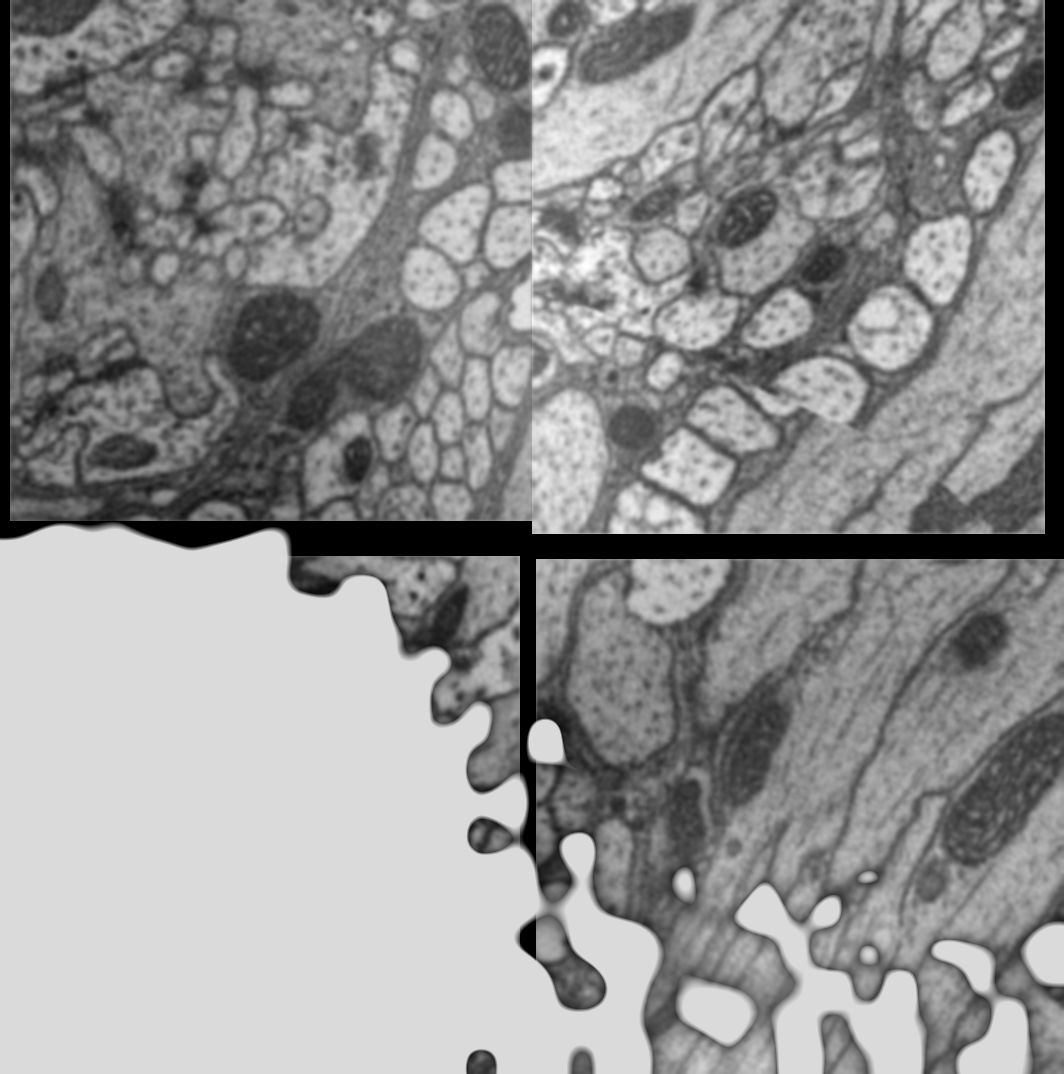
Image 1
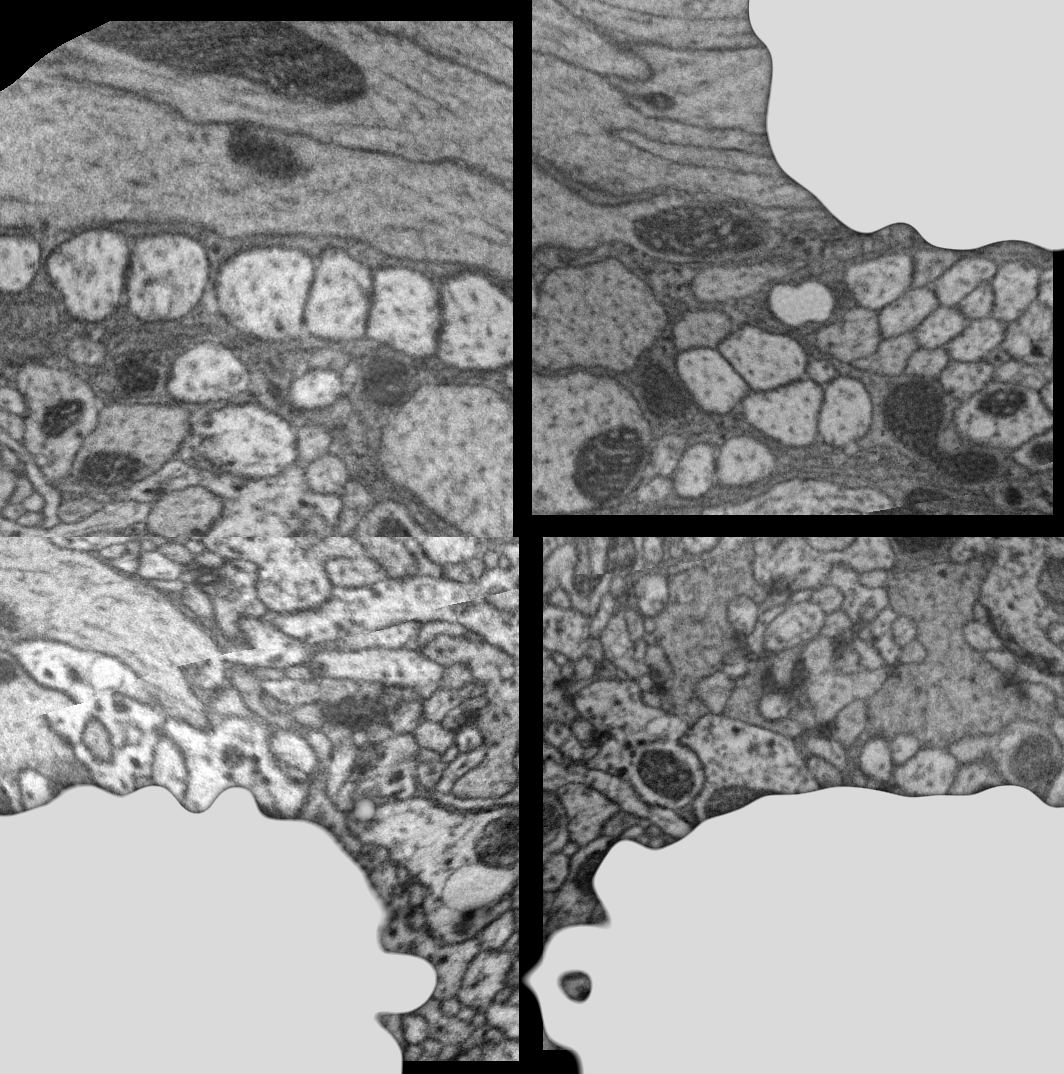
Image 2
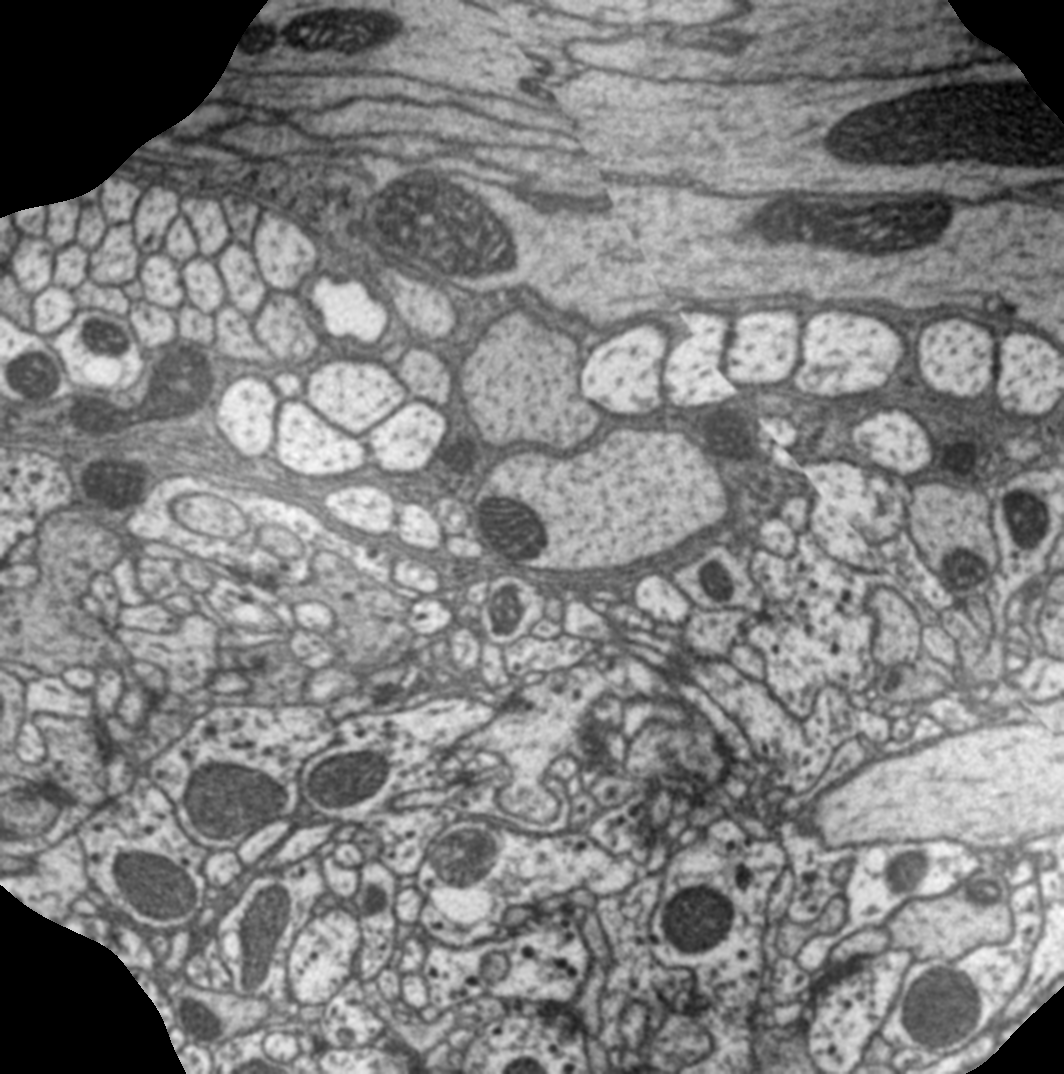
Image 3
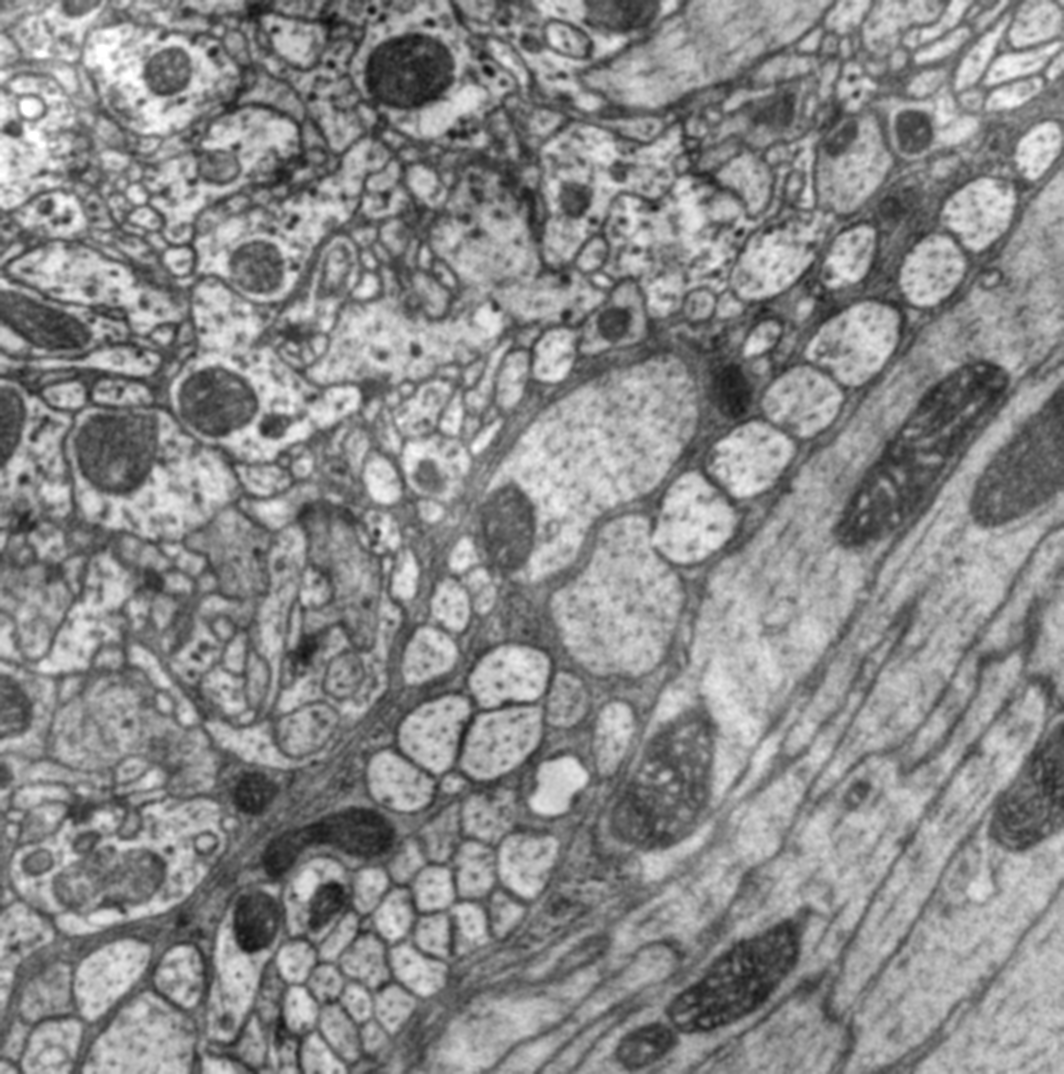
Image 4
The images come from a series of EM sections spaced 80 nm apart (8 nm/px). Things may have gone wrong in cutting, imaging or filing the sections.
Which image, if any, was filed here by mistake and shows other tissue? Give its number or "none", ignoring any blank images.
none

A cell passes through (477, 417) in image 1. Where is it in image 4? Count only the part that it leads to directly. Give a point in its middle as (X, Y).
(473, 863)

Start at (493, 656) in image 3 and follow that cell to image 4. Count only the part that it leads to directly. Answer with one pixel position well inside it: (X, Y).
(385, 438)

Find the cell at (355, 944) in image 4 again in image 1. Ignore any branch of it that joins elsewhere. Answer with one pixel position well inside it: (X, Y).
(405, 509)

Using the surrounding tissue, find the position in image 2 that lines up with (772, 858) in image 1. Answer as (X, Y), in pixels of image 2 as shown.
(670, 146)

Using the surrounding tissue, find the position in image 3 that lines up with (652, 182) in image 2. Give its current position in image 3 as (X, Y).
(509, 181)

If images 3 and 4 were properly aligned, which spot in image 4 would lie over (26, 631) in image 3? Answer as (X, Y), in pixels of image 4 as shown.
(91, 728)

